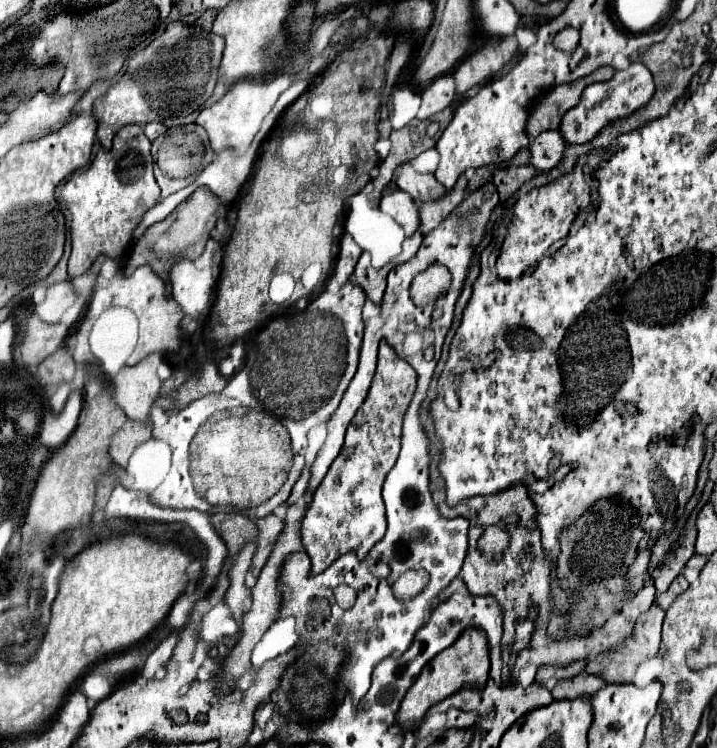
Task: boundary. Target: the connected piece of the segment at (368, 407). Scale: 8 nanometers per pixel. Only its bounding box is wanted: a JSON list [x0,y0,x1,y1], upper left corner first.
[301,339,415,575]

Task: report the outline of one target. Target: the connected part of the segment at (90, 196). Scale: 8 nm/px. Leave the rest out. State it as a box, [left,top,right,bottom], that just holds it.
[61,123,159,275]

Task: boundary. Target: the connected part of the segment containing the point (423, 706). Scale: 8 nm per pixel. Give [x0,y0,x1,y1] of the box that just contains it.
[397,629,489,731]

